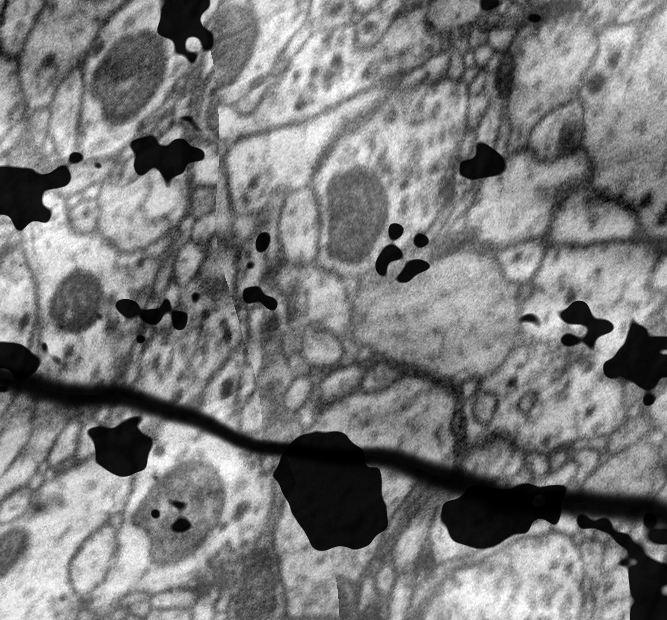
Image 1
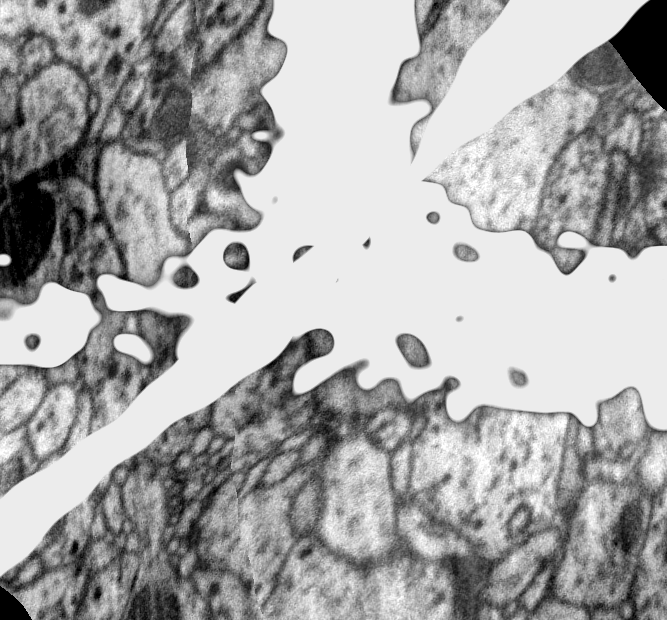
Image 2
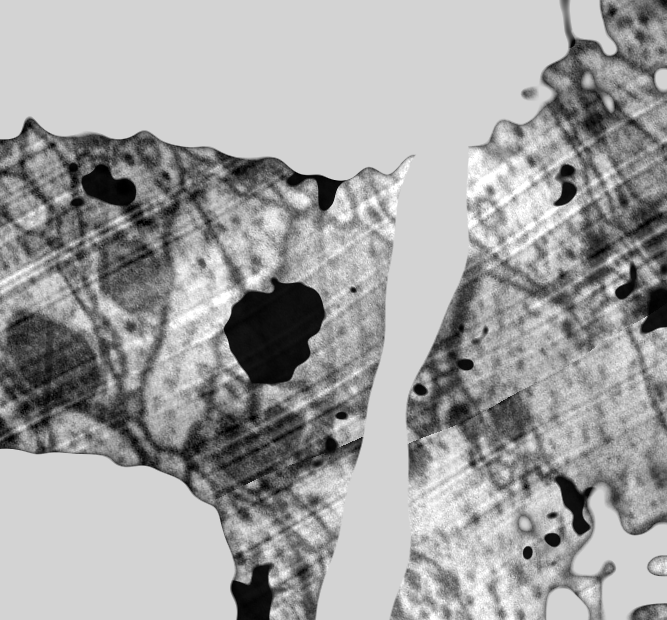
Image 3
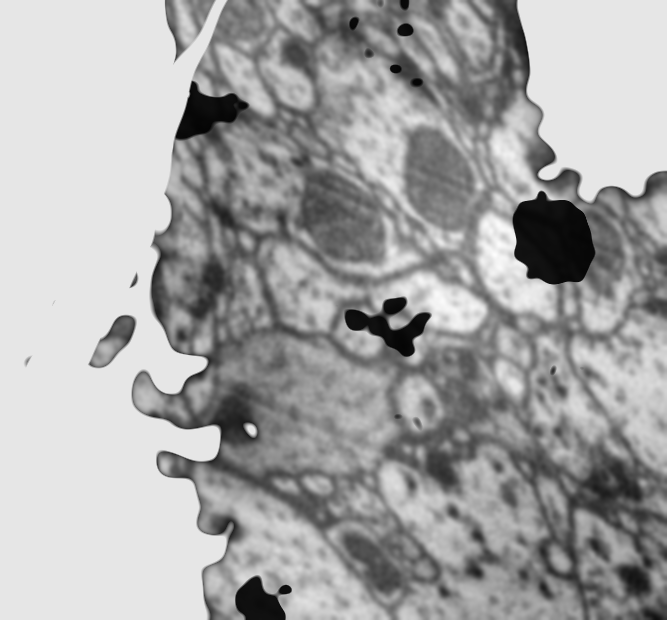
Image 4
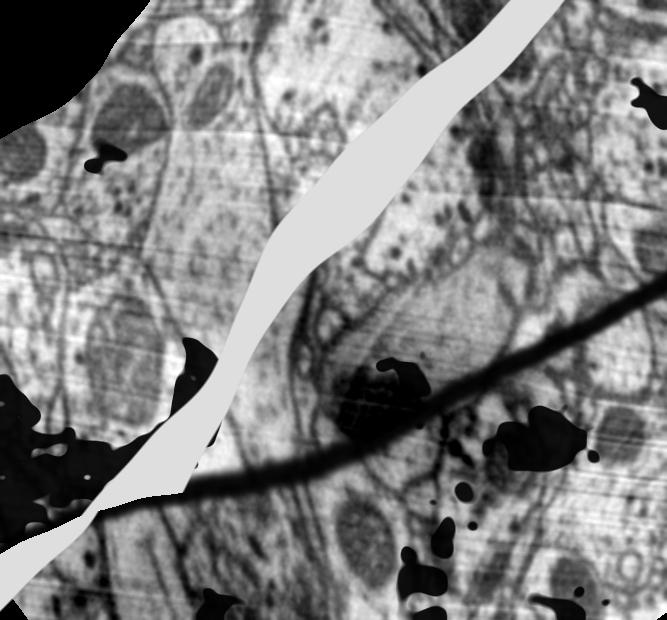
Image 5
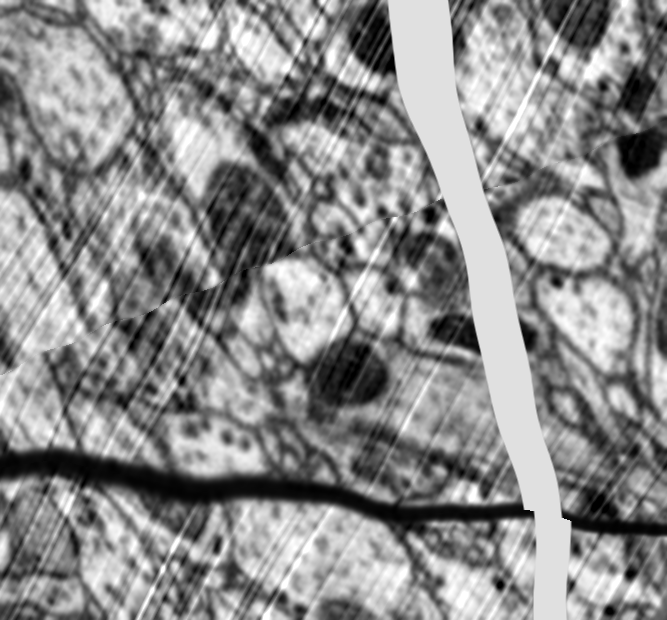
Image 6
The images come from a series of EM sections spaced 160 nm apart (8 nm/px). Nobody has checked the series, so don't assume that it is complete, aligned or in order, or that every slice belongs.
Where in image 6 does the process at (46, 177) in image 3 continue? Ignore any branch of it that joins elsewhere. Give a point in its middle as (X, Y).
(293, 0)

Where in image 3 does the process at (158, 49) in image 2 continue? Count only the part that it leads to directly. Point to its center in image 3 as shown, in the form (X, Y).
(301, 521)

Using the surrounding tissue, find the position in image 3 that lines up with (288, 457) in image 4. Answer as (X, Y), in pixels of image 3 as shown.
(368, 336)

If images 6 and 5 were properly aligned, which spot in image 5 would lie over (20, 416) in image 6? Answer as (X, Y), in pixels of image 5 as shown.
(129, 532)

